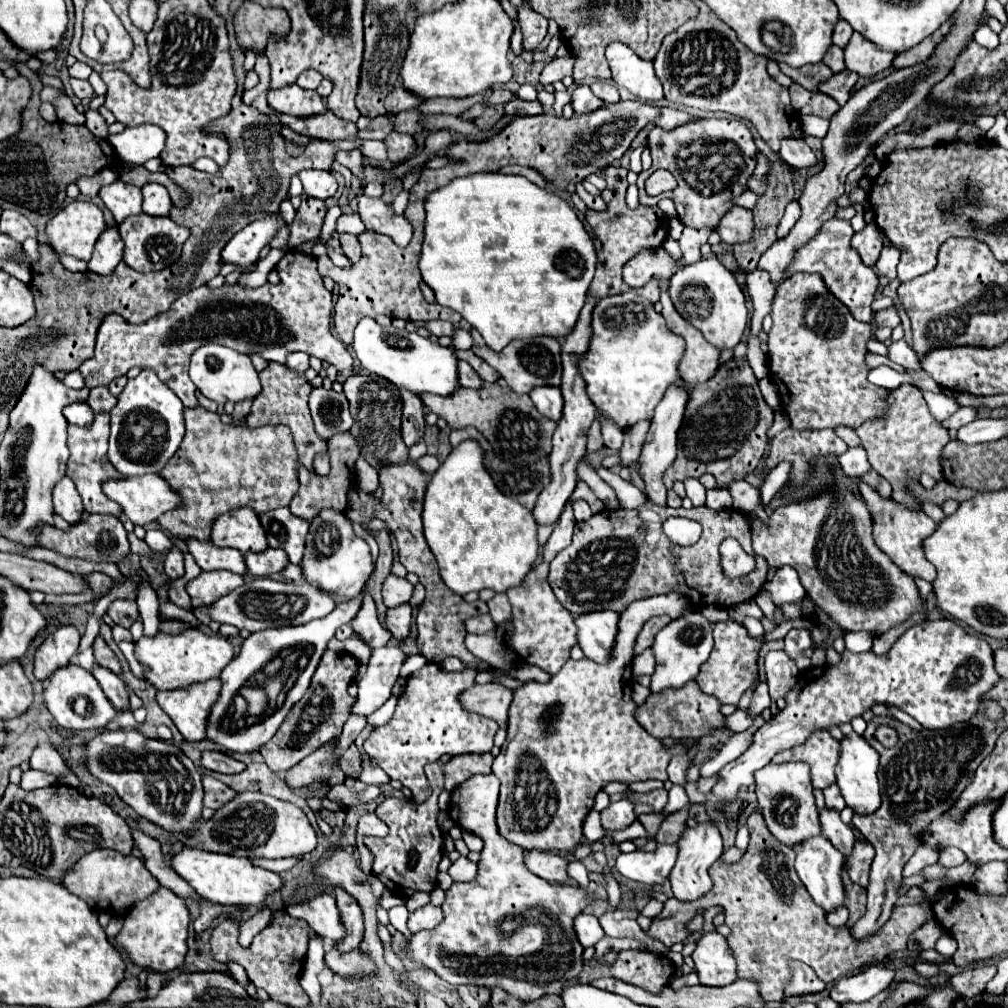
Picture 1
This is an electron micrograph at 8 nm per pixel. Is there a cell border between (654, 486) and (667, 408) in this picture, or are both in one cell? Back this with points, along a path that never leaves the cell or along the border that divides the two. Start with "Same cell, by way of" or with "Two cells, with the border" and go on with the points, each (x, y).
Same cell, by way of (662, 447)

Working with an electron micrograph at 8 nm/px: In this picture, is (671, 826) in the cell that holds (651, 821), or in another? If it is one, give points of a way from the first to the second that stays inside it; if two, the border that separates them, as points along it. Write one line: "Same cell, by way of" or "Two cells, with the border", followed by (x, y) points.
Two cells, with the border (654, 840), (654, 837), (656, 837), (656, 833), (658, 833), (658, 829), (660, 829), (662, 821), (664, 821), (664, 819), (666, 819), (667, 817)

